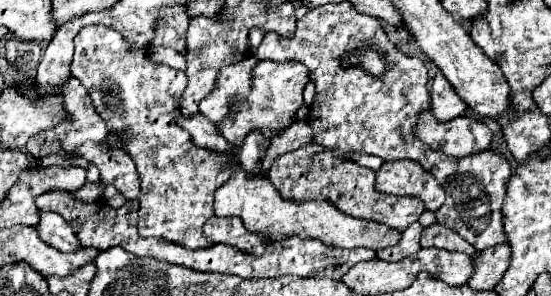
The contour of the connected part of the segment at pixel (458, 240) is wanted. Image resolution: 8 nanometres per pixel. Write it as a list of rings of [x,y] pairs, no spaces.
[[[438,223],[424,229],[420,243],[422,243],[422,247],[438,247],[438,249],[446,249],[446,251],[462,251],[462,253],[468,253],[468,255],[472,255],[476,251],[456,231],[450,231],[448,227],[438,225]]]

